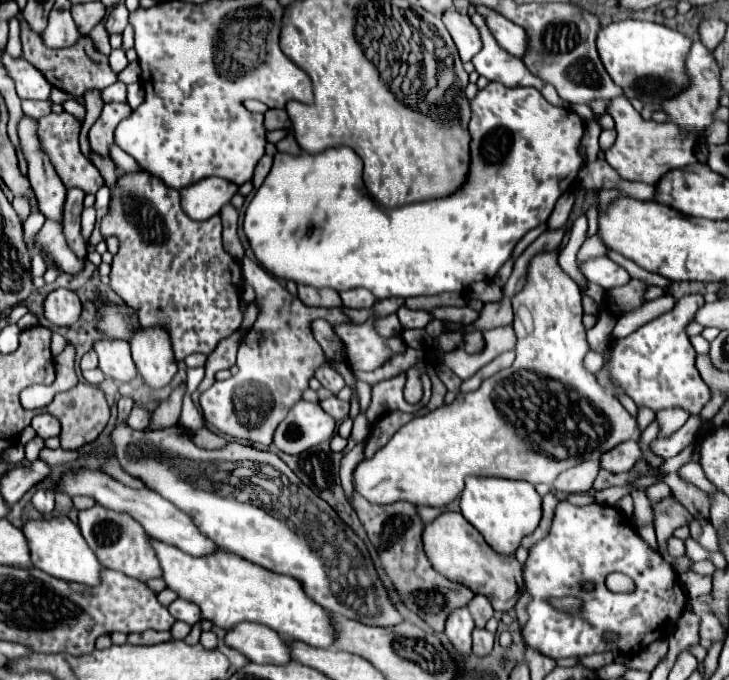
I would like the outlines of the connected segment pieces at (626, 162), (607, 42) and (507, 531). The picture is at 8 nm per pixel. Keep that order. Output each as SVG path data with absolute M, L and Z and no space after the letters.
M616 97L614 101L610 101L608 113L616 121L618 137L614 145L606 149L606 163L612 165L622 179L658 185L660 177L666 175L666 171L682 169L696 161L694 157L696 135L688 135L688 137L682 135L682 131L678 131L678 125L674 125L672 121L666 121L666 123L644 121L626 97Z
M624 19L602 27L596 43L608 75L624 89L628 99L640 99L644 105L662 103L682 93L690 83L686 69L682 71L682 61L686 61L690 53L692 39L676 29L652 21Z
M468 477L460 495L460 509L466 521L470 521L486 539L486 543L498 553L514 553L524 535L532 533L542 517L540 495L532 483L510 481L496 477Z

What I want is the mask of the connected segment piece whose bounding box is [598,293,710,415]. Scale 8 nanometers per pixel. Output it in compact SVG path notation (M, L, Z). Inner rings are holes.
M690 294L681 299L681 304L670 313L664 313L640 329L636 329L632 335L618 339L612 345L610 353L610 369L602 369L598 373L598 381L612 391L610 377L618 381L618 385L636 401L636 405L646 405L652 411L660 411L666 407L684 407L692 415L700 413L702 407L710 401L710 389L702 381L694 357L696 351L688 341L686 325L694 319L696 311L704 305L702 294Z

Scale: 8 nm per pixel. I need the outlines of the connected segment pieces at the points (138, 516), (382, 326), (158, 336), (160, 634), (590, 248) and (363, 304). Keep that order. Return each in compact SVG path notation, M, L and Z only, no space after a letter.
M76 471L76 473L68 473L62 477L60 485L62 491L70 493L70 491L78 491L78 495L90 495L96 499L96 503L114 509L114 511L126 511L130 513L136 521L142 521L142 527L148 531L148 535L152 535L158 541L170 543L178 549L182 549L184 553L190 553L194 557L206 557L216 553L220 547L218 543L210 541L210 537L206 537L192 521L192 517L188 513L182 513L182 509L178 509L176 505L172 505L170 501L166 501L164 497L160 497L158 493L150 491L150 489L130 489L124 483L116 481L114 477L102 473L102 471Z
M388 315L388 317L382 317L376 321L376 331L382 335L382 337L392 337L400 331L400 321L396 315Z
M164 327L142 329L132 339L132 359L138 375L150 389L166 387L178 371L170 337Z
M144 631L144 633L130 633L128 635L128 643L130 645L156 645L156 643L164 643L170 641L172 635L168 631Z
M592 235L584 241L584 245L578 251L578 261L584 261L588 257L598 257L598 255L606 255L606 245L602 243L600 235Z
M348 289L340 293L342 305L348 309L370 309L376 303L376 297L366 289Z

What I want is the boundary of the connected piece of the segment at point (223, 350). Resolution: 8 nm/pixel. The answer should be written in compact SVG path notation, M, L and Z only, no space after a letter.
M234 333L232 337L226 337L222 343L218 343L216 349L208 355L206 375L204 375L202 383L198 385L200 393L204 393L206 389L210 389L210 385L216 381L214 379L216 371L230 369L236 363L238 345L240 345L240 337L238 337L238 333Z

